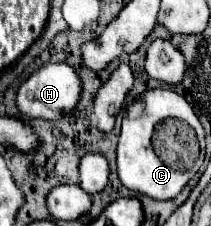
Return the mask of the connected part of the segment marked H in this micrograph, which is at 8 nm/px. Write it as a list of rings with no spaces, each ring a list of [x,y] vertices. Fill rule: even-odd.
[[[46,63],[34,75],[30,75],[28,81],[20,85],[16,101],[20,107],[20,115],[26,115],[30,119],[34,117],[60,119],[78,105],[80,93],[82,93],[82,79],[74,71],[74,67],[70,67],[68,63]]]

